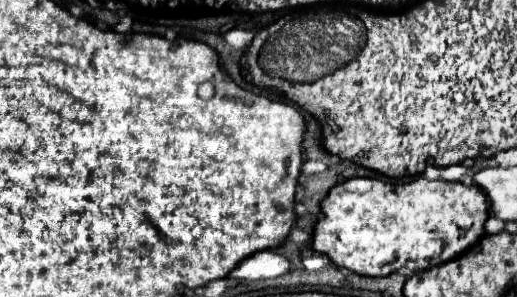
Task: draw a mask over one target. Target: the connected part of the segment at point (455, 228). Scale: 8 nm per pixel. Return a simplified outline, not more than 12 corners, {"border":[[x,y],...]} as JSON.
{"border":[[330,188],[312,250],[360,276],[426,270],[484,236],[480,188]]}

